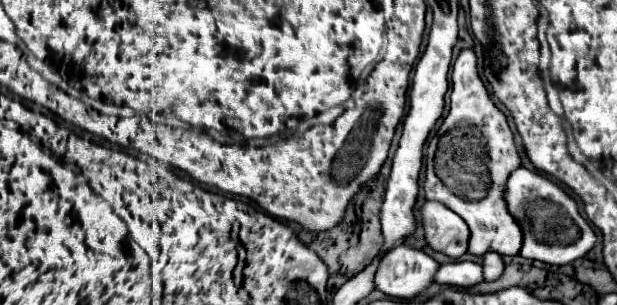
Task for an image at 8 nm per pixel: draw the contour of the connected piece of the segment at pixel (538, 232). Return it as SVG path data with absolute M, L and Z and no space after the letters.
M520 167L510 175L504 199L524 231L524 245L520 251L522 257L548 265L566 265L584 257L596 245L596 233L580 215L576 199L550 177Z

